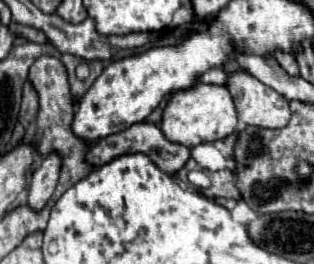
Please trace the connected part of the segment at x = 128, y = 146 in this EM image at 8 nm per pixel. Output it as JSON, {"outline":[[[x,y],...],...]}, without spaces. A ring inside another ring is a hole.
{"outline":[[[136,123],[120,133],[114,133],[114,135],[108,135],[96,143],[92,143],[92,151],[88,151],[88,161],[94,165],[94,167],[100,167],[104,163],[110,163],[112,159],[120,157],[120,155],[126,155],[126,153],[144,153],[148,155],[156,167],[160,167],[164,173],[168,175],[174,175],[178,173],[186,161],[190,159],[190,149],[180,145],[180,143],[172,143],[164,137],[164,133],[160,131],[158,125],[150,125],[150,123]]]}

